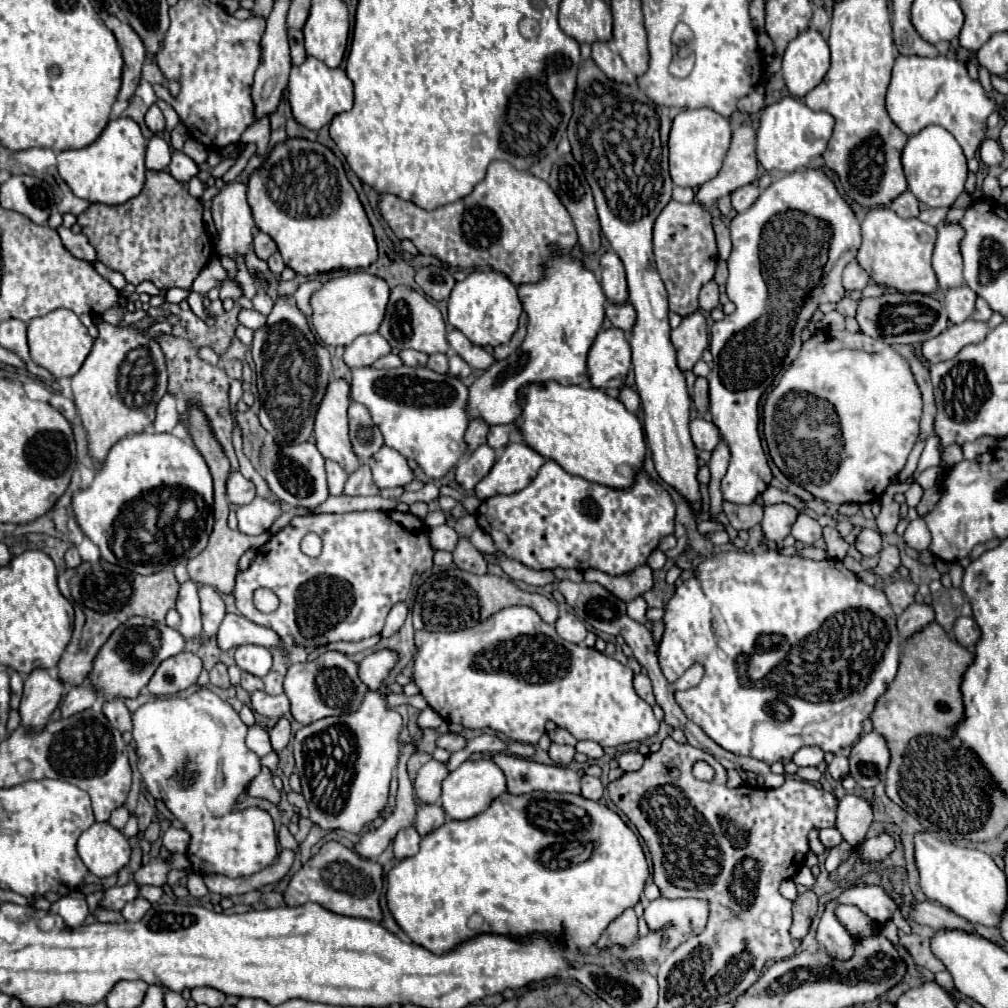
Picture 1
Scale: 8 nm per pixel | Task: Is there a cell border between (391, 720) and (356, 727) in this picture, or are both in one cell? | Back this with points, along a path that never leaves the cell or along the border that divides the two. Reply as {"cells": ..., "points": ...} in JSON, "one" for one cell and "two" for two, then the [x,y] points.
{"cells":"one","points":[[387,724]]}

